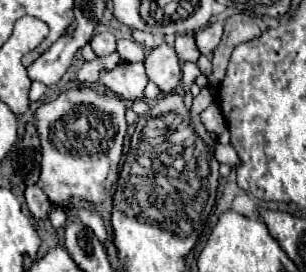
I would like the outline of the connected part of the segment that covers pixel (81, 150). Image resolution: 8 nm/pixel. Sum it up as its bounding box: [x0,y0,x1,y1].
[37,88,127,206]

